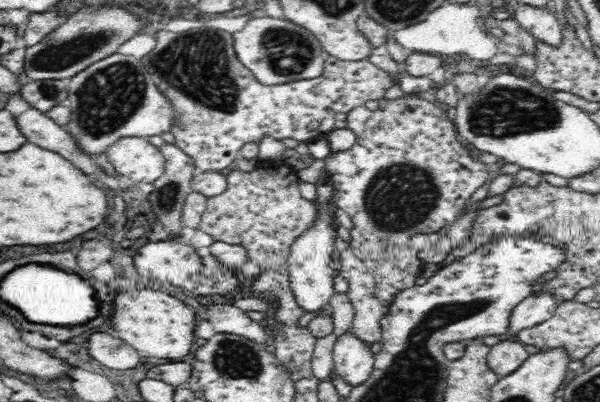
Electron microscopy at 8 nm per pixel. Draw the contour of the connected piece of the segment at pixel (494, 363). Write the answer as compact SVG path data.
M500 341L490 346L486 361L488 367L499 377L513 374L529 358L524 345L519 342Z

